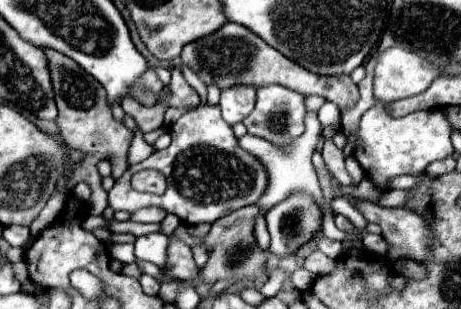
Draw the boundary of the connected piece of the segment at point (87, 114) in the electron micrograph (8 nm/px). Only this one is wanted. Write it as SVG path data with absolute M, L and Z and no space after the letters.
M45 49L47 59L49 59L49 69L51 69L51 79L53 79L53 89L55 89L55 101L57 101L57 127L63 137L63 141L77 151L87 153L87 159L71 169L67 175L69 183L79 183L85 181L91 187L91 197L85 203L89 215L103 215L107 209L107 197L105 189L101 187L101 175L97 171L97 161L109 159L113 165L113 179L119 179L127 169L127 157L129 157L129 145L133 139L133 131L129 131L121 121L113 119L109 103L107 103L107 93L99 81L95 81L91 75L87 75L73 59L69 59L63 53L57 53L53 49Z

